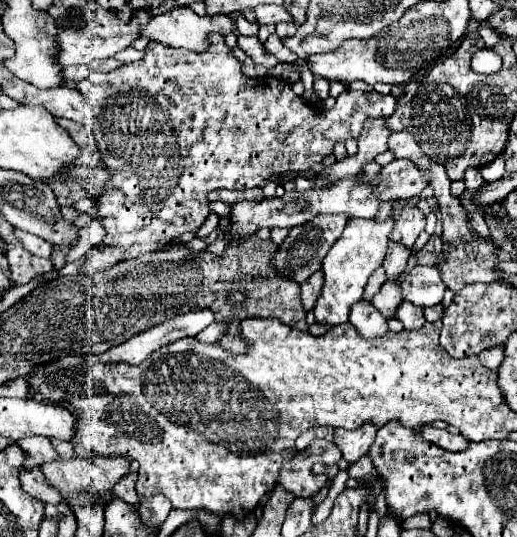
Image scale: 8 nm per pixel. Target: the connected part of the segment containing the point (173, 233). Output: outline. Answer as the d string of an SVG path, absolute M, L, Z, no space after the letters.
M211 35L211 47L203 53L177 51L151 41L141 61L121 65L105 79L95 79L93 73L77 85L91 109L87 129L99 143L103 165L111 171L107 189L99 195L99 213L107 235L101 245L87 253L79 273L91 277L91 273L109 269L119 261L137 259L143 253L163 249L169 241L187 231L197 231L203 225L209 215L209 191L245 191L275 173L307 171L307 167L331 155L337 143L357 139L367 119L391 117L397 107L393 95L347 91L337 97L335 107L327 111L315 109L295 95L291 83L283 79L245 77L241 63L229 51L221 35Z

